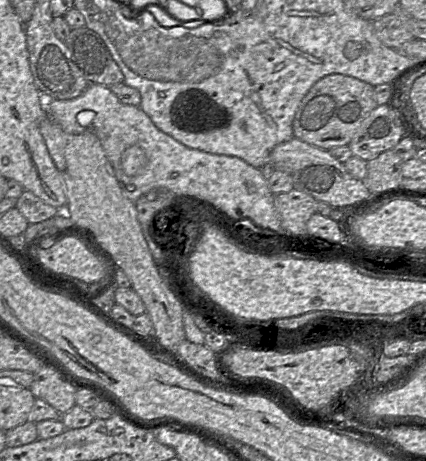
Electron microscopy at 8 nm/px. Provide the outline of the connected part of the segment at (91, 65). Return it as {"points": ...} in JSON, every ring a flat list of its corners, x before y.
{"points":[[87,27,71,29,64,44,71,53,71,58,82,71,89,83,103,86,112,86,124,82,124,76,119,66,114,61,102,38]]}

